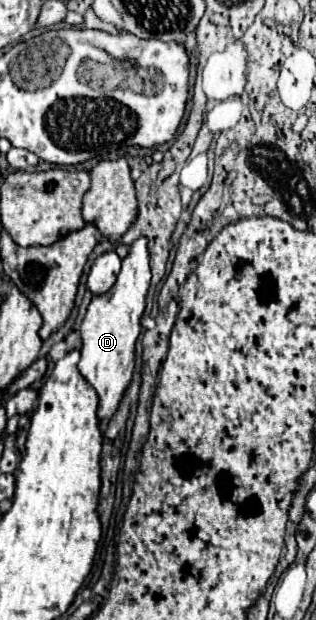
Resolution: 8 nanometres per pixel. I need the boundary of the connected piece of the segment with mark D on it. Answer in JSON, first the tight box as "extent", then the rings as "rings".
{"extent":[78,237,150,429],"rings":[[[140,237],[128,257],[122,261],[122,269],[118,273],[118,279],[114,287],[104,293],[96,295],[86,311],[86,317],[80,325],[80,337],[82,337],[82,349],[80,349],[80,363],[78,371],[88,381],[88,385],[94,387],[98,393],[98,415],[100,415],[100,429],[106,429],[108,421],[118,409],[118,403],[122,401],[126,389],[132,381],[134,371],[134,345],[140,335],[140,317],[144,313],[144,301],[150,287],[150,255],[146,247],[146,237]]]}

